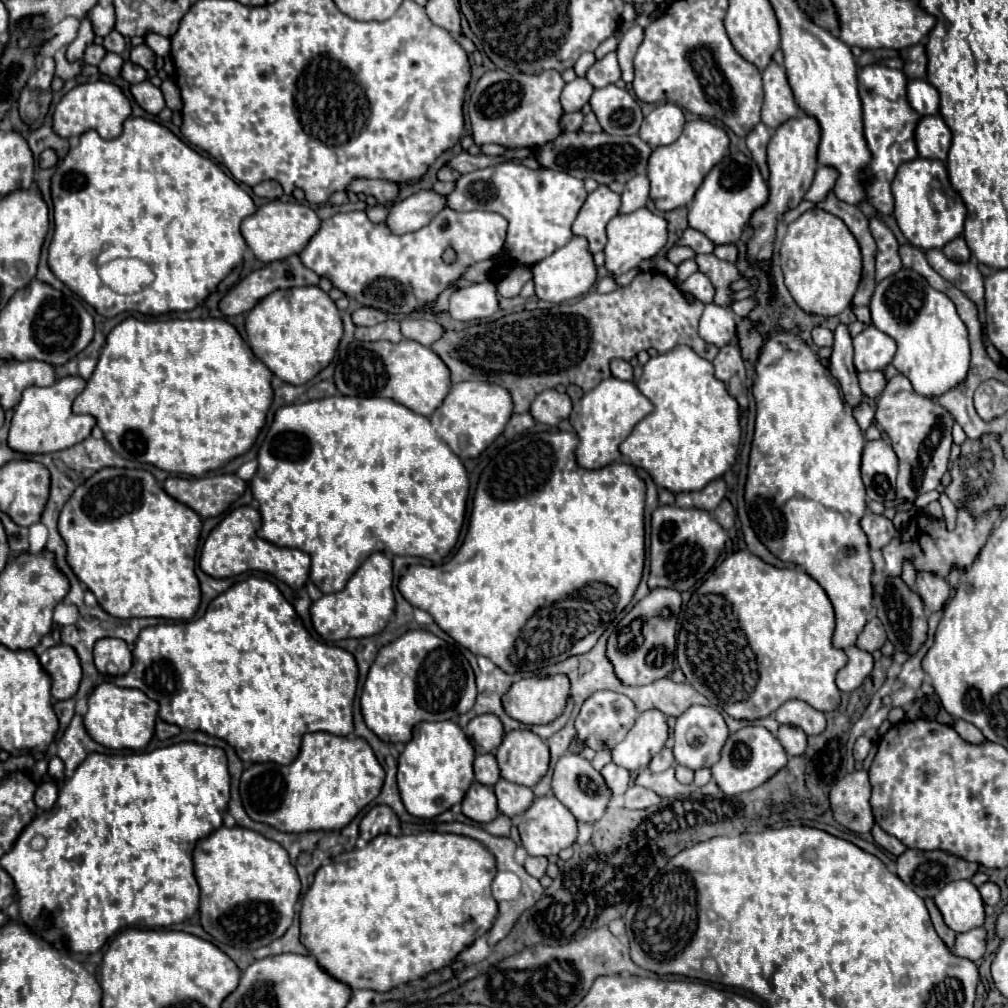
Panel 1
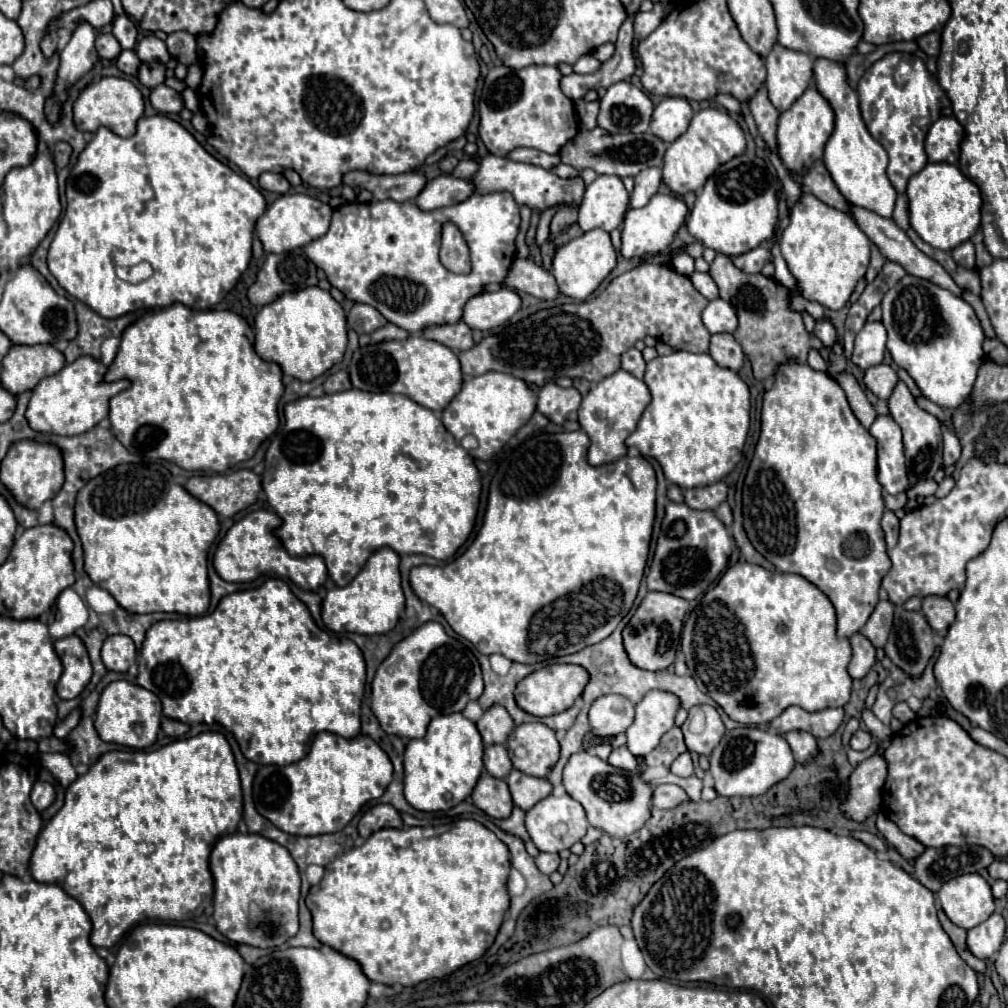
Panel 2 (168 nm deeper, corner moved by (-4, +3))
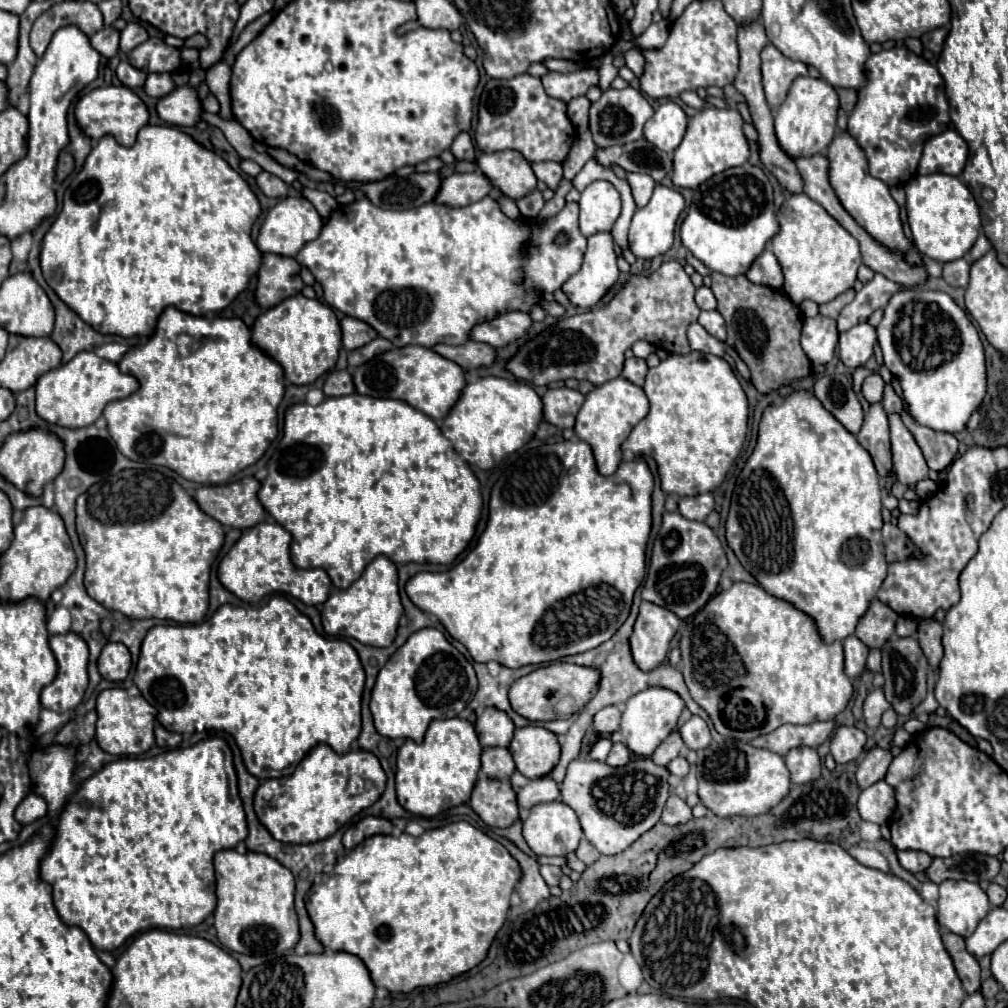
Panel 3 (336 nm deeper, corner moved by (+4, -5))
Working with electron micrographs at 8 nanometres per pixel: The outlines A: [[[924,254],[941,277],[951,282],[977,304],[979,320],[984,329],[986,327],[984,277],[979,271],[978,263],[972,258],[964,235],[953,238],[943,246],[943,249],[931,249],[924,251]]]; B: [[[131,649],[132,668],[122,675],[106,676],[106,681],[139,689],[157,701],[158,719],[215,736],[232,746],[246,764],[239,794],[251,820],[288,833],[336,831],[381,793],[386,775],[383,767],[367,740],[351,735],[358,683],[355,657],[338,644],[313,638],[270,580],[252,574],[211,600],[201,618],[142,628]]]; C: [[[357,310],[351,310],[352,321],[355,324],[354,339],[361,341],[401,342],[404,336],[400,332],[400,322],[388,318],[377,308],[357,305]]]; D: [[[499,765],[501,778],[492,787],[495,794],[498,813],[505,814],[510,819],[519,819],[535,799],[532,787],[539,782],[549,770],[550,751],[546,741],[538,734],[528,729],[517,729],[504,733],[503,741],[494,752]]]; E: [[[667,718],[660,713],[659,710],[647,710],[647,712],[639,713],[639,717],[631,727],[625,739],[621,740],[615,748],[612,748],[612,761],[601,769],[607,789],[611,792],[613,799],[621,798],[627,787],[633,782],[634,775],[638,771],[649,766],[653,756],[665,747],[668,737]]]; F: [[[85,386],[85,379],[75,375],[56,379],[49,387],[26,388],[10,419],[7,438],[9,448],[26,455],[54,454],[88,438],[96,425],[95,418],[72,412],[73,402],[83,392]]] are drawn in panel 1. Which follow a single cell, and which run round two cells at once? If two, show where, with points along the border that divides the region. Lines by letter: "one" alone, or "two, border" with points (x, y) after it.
A: two, border (942, 249), (941, 251), (953, 261), (963, 262), (971, 258)
B: two, border (351, 735), (308, 731), (301, 739), (298, 754), (289, 763), (266, 761), (246, 764)
C: two, border (388, 318), (373, 325), (356, 327)
D: two, border (501, 778), (521, 785), (527, 785), (531, 788)
E: two, border (612, 761), (623, 768), (634, 774)
F: one

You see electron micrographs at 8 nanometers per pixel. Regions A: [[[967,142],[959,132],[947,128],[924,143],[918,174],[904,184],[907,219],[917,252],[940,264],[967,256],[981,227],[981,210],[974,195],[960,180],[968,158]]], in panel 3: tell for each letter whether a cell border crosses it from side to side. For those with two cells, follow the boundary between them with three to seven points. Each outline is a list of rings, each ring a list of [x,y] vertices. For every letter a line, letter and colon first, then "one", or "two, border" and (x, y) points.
A: two, border (918, 174), (942, 171), (946, 174), (959, 176)

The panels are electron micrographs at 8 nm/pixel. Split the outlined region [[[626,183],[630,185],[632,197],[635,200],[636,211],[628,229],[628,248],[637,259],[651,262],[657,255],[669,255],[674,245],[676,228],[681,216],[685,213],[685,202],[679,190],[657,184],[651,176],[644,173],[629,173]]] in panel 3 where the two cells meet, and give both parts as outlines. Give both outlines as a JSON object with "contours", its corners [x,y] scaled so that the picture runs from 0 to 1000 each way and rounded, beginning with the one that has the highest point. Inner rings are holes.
{"contours":[[[[624,171],[621,174],[621,182],[625,184],[631,207],[637,207],[637,205],[640,205],[644,201],[650,185],[653,184],[644,174]]],[[[651,184],[644,201],[631,207],[623,227],[623,246],[632,257],[640,257],[646,260],[652,253],[664,253],[664,248],[669,243],[671,226],[674,224],[676,214],[680,211],[680,200],[674,188],[671,187]]]]}

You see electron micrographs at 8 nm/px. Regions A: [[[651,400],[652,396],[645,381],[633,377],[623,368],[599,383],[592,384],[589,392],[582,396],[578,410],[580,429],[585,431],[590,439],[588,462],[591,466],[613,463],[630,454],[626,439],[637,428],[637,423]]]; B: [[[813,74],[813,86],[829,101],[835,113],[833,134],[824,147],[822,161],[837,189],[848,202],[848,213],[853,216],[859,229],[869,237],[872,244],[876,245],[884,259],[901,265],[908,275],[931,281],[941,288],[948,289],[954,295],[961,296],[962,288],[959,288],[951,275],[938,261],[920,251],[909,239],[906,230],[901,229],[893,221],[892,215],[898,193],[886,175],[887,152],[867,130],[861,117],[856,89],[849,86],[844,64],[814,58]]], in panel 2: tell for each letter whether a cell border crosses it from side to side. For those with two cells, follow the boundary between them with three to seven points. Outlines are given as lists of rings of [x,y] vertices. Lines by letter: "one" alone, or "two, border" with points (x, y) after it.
A: one
B: two, border (848, 203), (857, 204), (883, 217), (891, 218)

